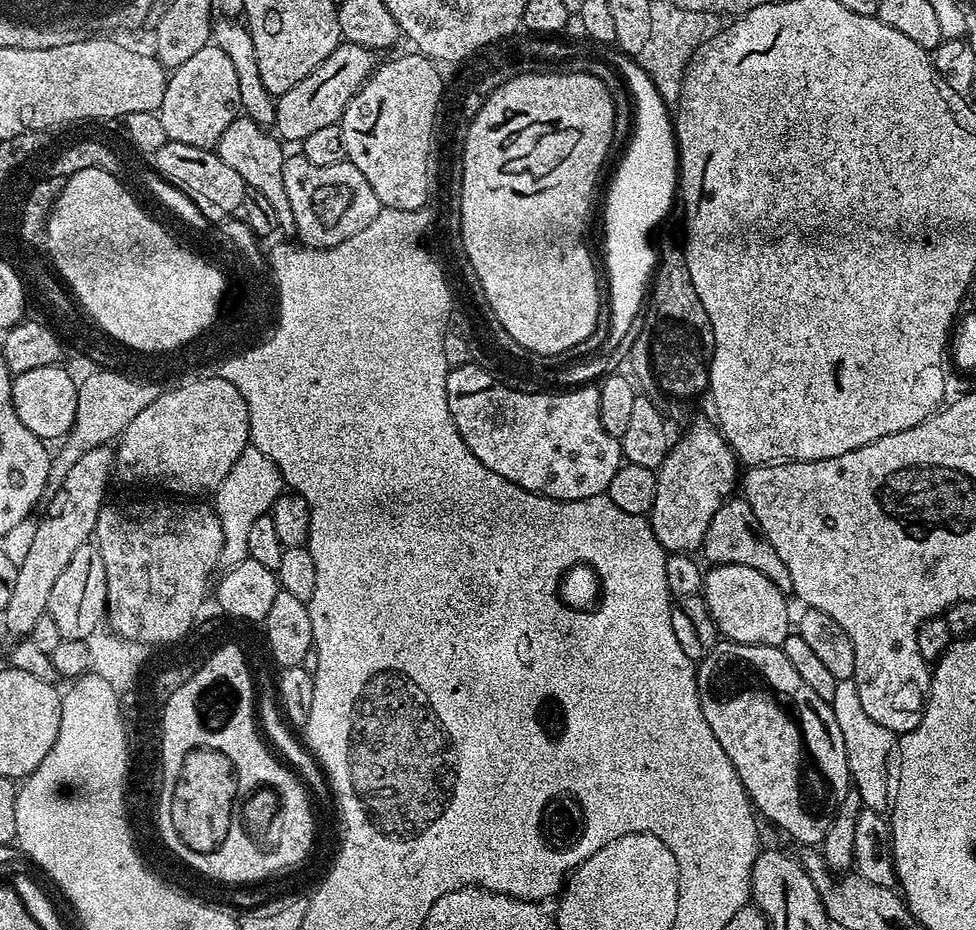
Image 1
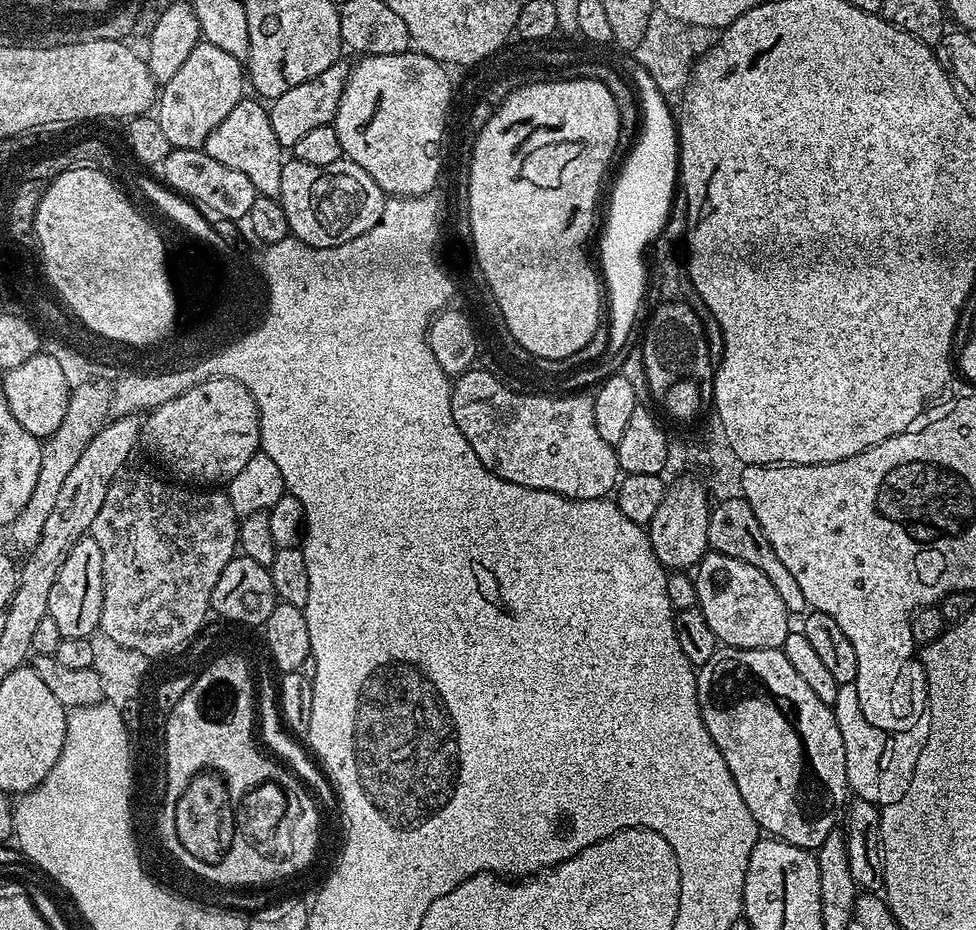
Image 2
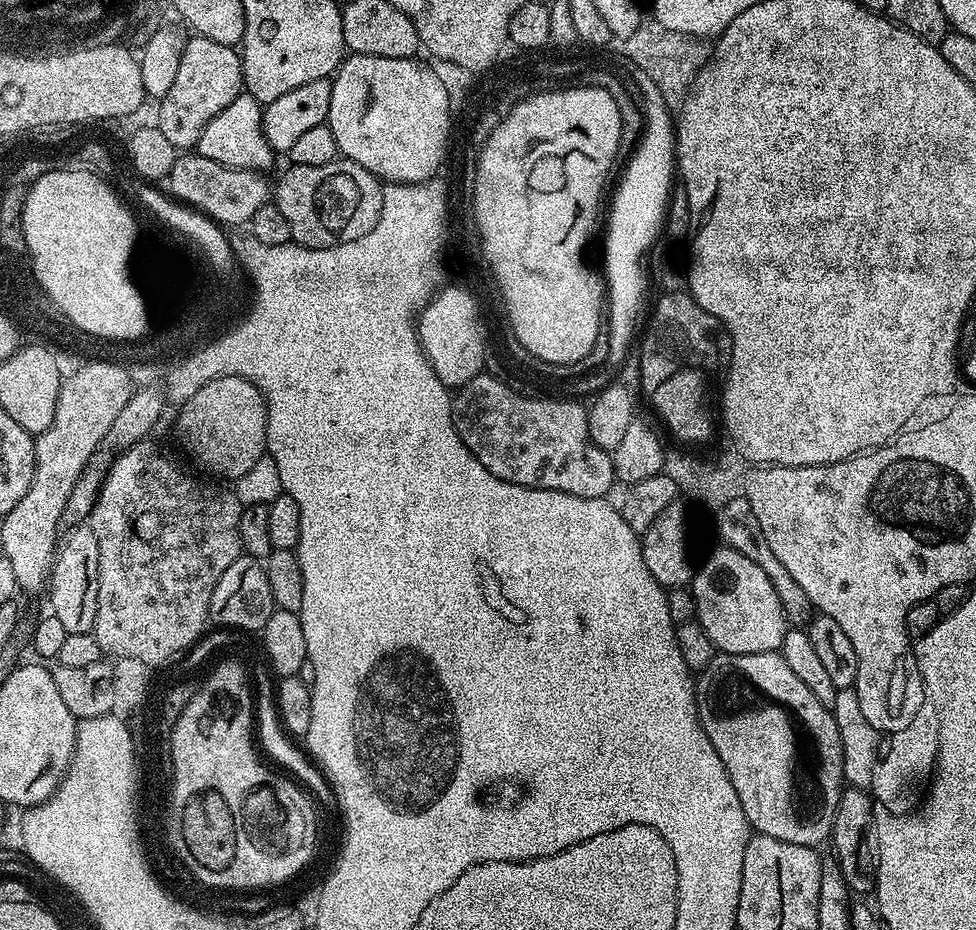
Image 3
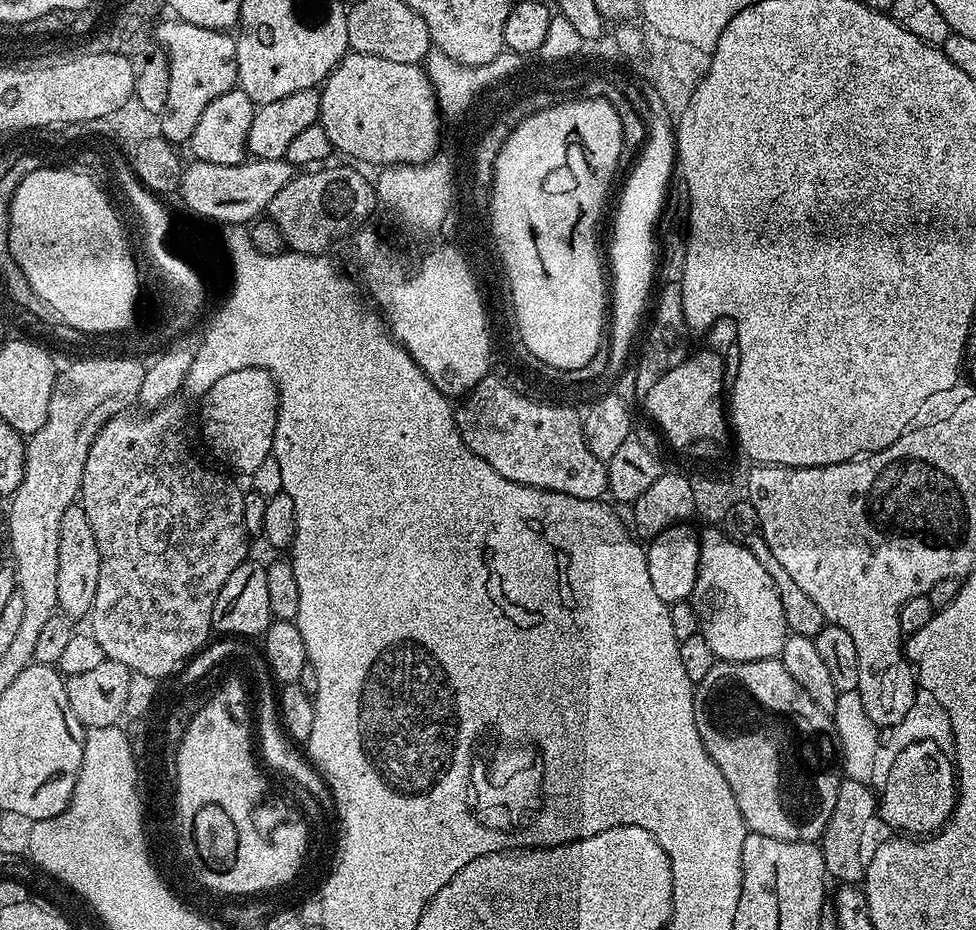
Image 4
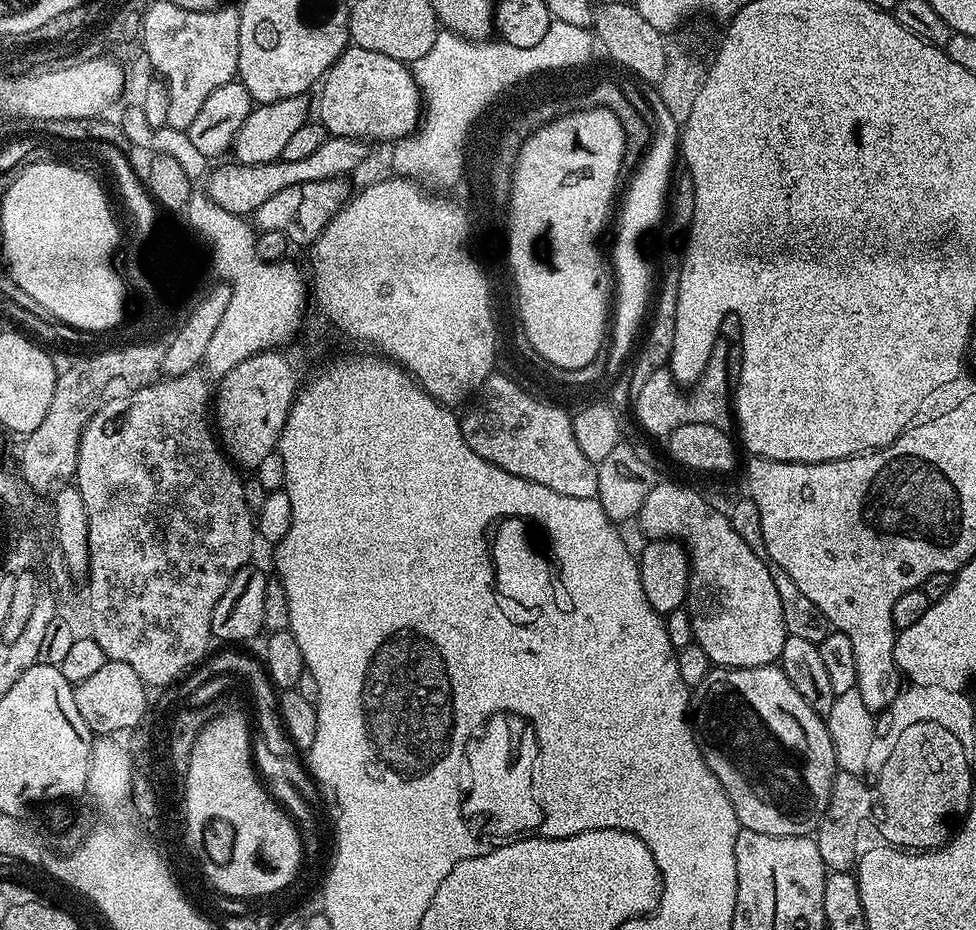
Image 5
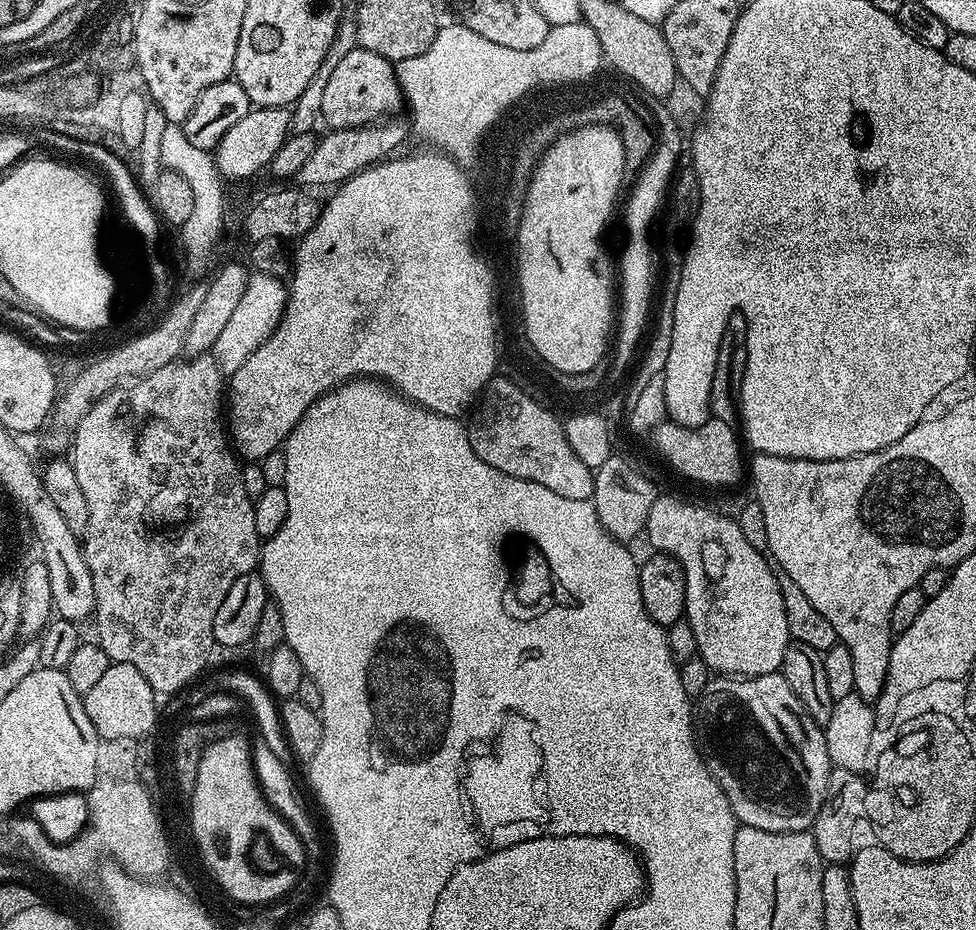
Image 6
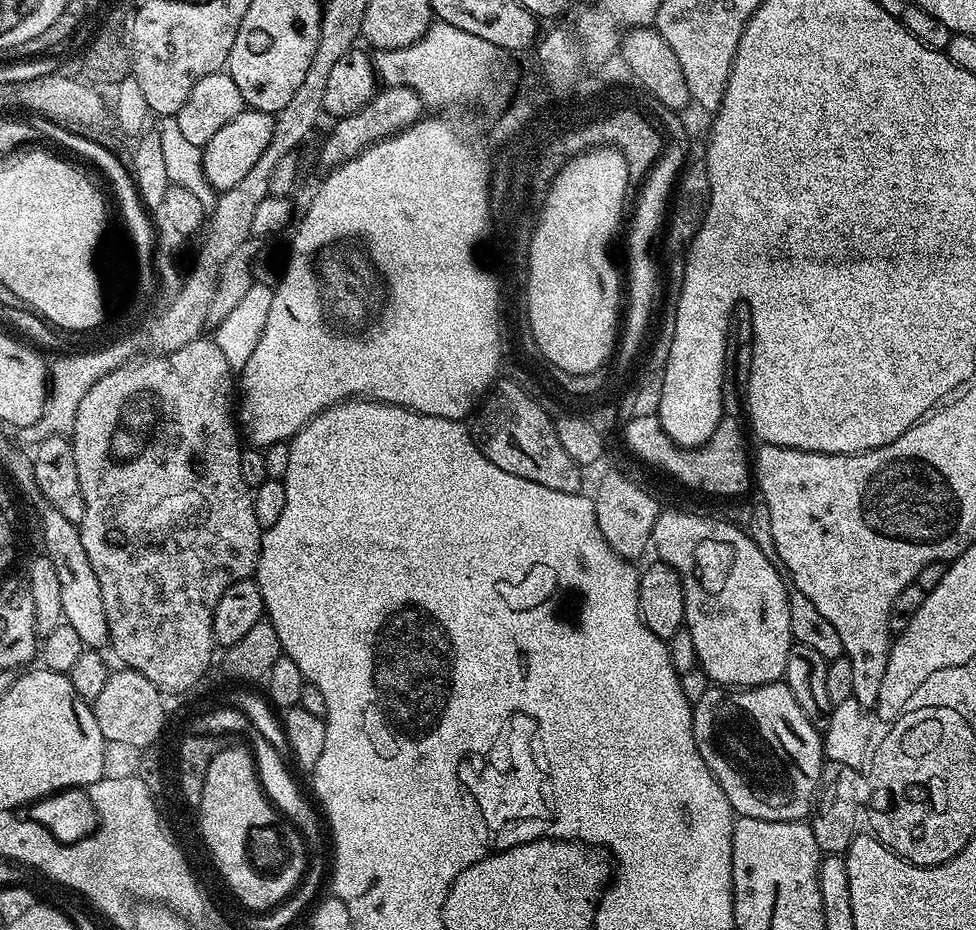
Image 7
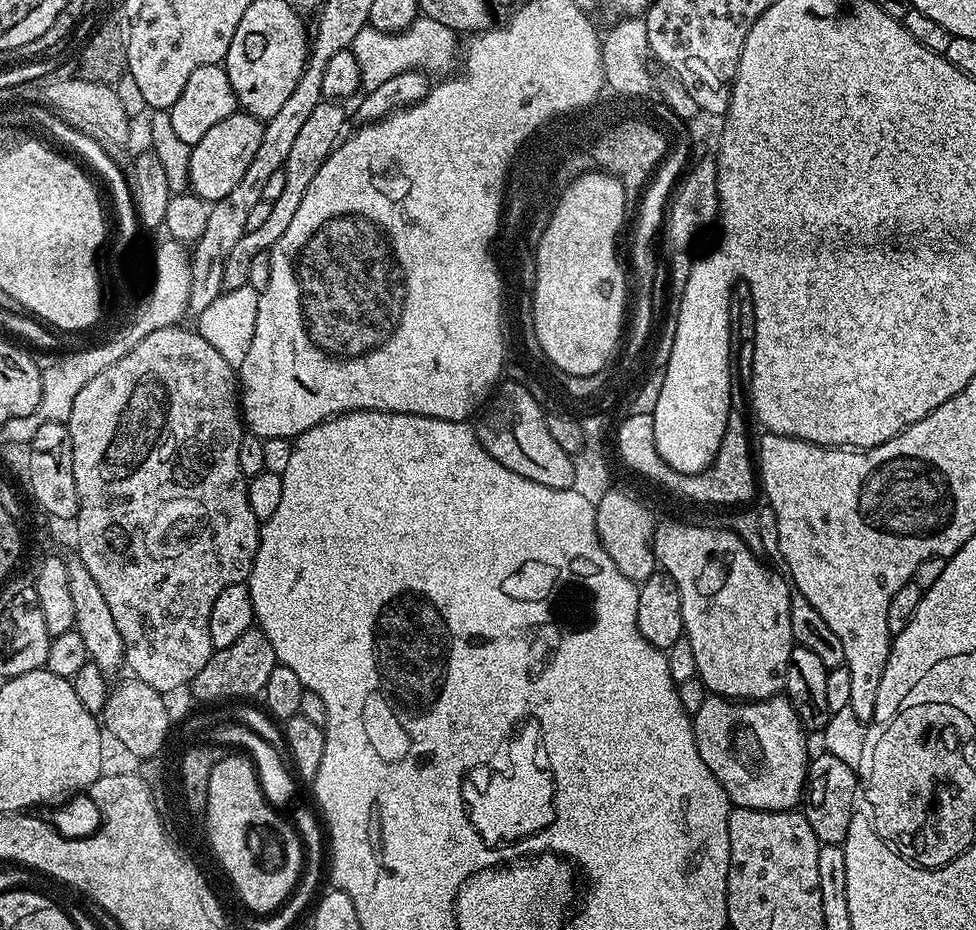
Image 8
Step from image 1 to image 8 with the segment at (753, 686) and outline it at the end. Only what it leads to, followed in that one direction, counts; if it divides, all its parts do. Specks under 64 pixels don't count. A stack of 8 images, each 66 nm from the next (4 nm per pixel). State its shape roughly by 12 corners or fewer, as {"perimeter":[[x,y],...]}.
{"perimeter":[[710,694],[698,754],[735,807],[791,812],[809,737],[783,695]]}

